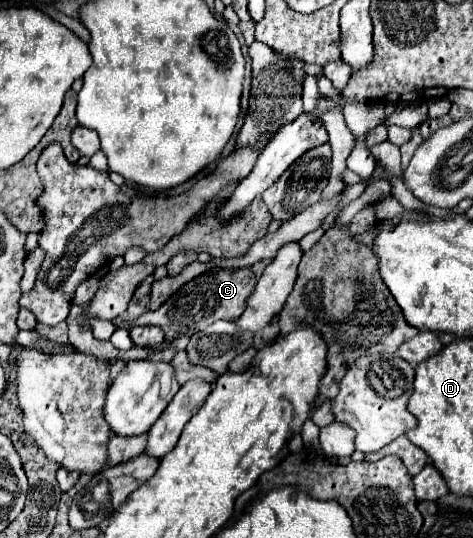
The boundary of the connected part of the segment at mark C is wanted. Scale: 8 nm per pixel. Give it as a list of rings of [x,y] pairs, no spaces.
[[[214,270],[198,276],[196,280],[182,286],[170,300],[166,300],[158,310],[148,310],[138,316],[132,326],[158,326],[164,330],[168,342],[178,336],[190,336],[216,320],[236,320],[248,306],[248,298],[254,292],[256,278],[252,270]]]

